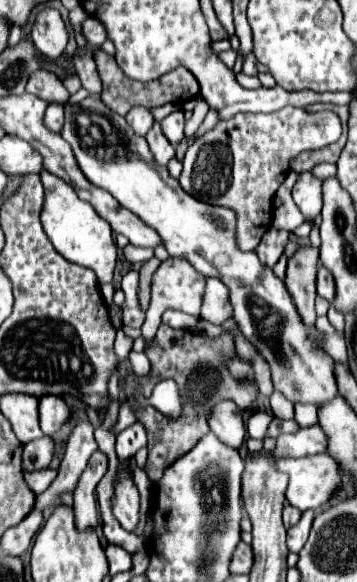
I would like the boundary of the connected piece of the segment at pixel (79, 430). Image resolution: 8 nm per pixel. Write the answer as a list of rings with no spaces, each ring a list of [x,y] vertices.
[[[86,420],[82,421],[71,432],[71,438],[67,442],[67,452],[65,452],[65,458],[59,466],[57,478],[49,484],[49,488],[45,492],[41,492],[37,496],[35,510],[45,512],[47,508],[57,504],[61,494],[73,492],[95,450],[97,450],[97,442],[91,432],[91,423]]]

